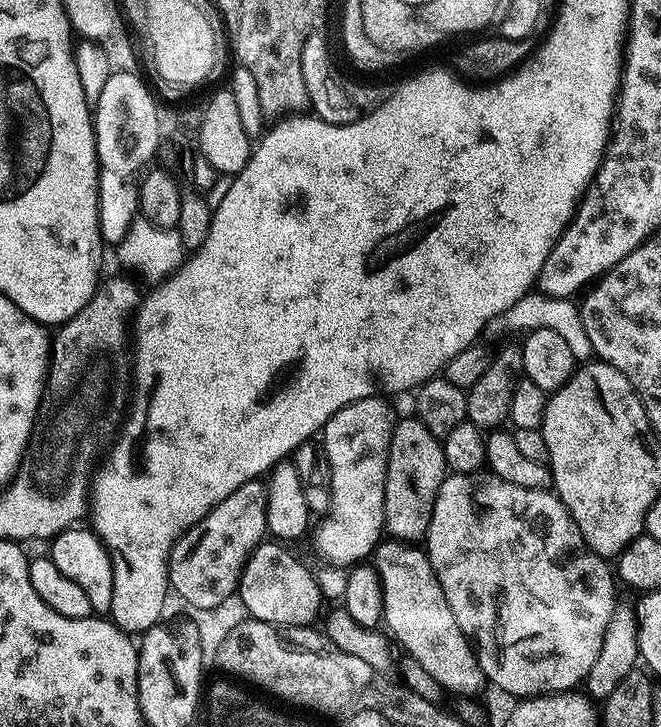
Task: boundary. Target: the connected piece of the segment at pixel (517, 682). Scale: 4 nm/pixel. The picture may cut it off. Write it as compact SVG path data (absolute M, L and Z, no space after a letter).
M487 470L445 475L442 486L438 490L438 498L434 502L434 514L430 518L426 537L426 551L434 574L442 586L442 594L446 594L446 602L450 602L450 610L454 610L454 618L458 626L468 637L485 677L495 687L506 690L514 698L536 698L541 694L561 694L575 689L579 680L580 683L587 681L590 668L594 666L594 662L598 662L598 656L604 645L604 635L608 633L613 623L612 615L616 612L618 584L614 579L613 569L612 572L608 569L609 561L588 547L578 526L570 518L566 506L555 491L514 486Z

